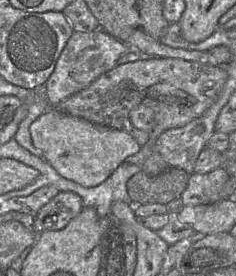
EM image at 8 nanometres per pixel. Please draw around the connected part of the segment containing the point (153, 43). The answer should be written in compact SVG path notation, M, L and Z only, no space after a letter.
M142 29L134 30L123 43L130 48L130 51L140 54L140 59L143 60L151 58L183 59L219 66L209 52L174 48L164 45L160 40L155 40Z

